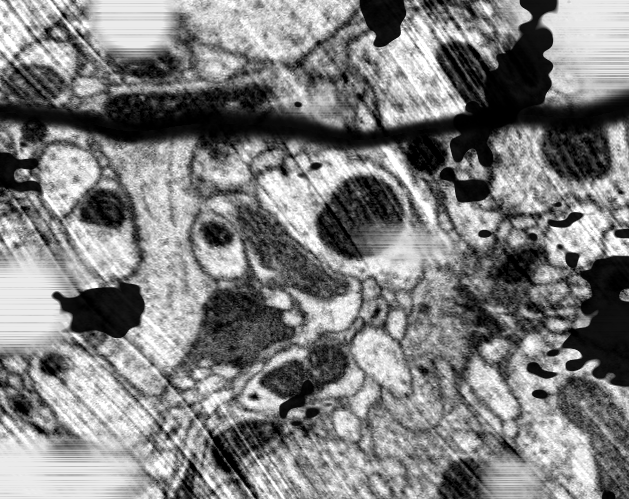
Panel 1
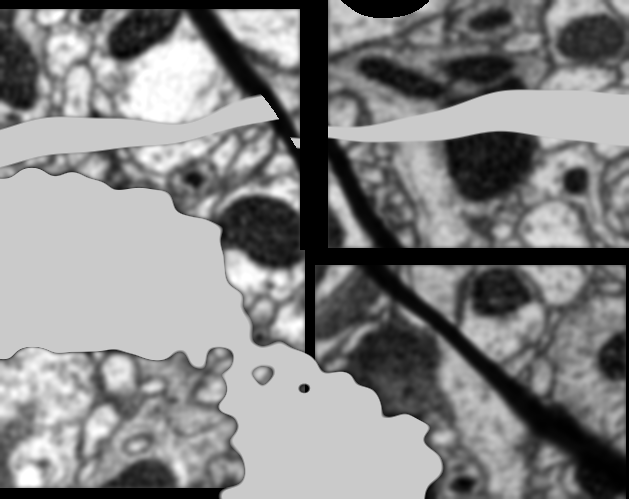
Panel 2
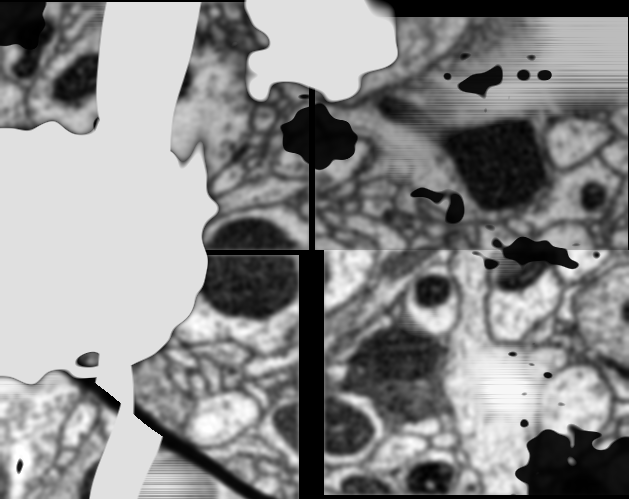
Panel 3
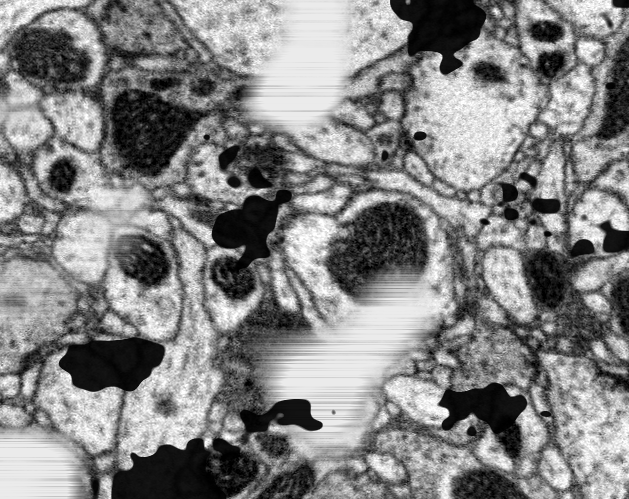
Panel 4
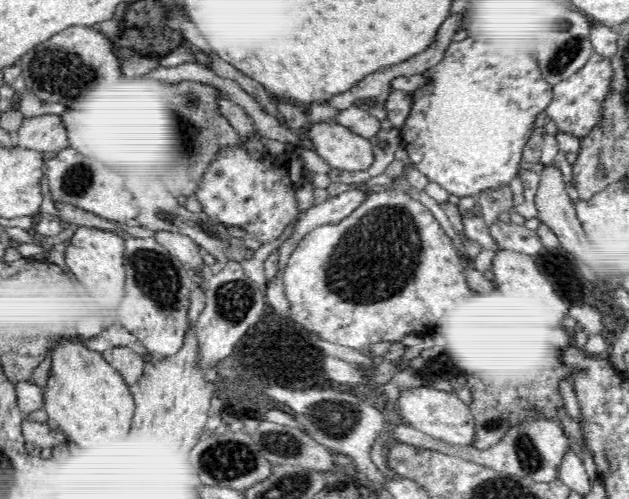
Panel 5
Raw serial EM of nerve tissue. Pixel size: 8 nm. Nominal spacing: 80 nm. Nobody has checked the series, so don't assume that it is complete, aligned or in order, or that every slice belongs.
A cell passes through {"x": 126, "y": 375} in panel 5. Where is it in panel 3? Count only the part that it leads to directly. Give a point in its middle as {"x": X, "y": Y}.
{"x": 545, "y": 360}

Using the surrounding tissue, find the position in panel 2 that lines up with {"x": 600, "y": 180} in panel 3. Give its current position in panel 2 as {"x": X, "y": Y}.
{"x": 574, "y": 167}

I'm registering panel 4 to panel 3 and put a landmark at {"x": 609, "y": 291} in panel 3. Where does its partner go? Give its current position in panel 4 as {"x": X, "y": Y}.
{"x": 43, "y": 280}

